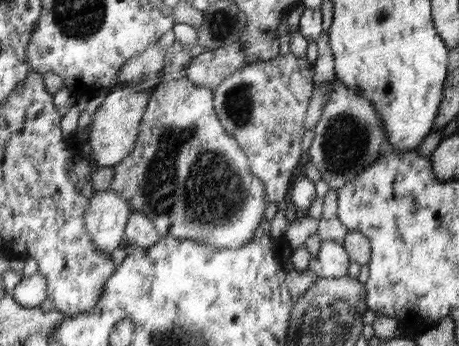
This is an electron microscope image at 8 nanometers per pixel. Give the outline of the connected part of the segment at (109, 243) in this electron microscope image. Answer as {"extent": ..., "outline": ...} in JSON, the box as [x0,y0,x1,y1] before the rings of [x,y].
{"extent":[85,190,133,252],"outline":[[[99,190],[85,209],[85,227],[97,252],[113,252],[121,246],[133,209],[121,195]]]}

